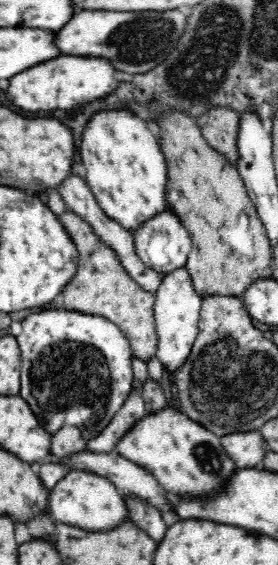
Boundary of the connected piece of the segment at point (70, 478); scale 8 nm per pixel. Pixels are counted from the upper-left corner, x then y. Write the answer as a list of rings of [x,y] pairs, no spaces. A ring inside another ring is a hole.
[[[73,469],[50,490],[50,514],[57,523],[64,523],[88,533],[118,530],[131,521],[126,498],[109,480],[96,473]]]

